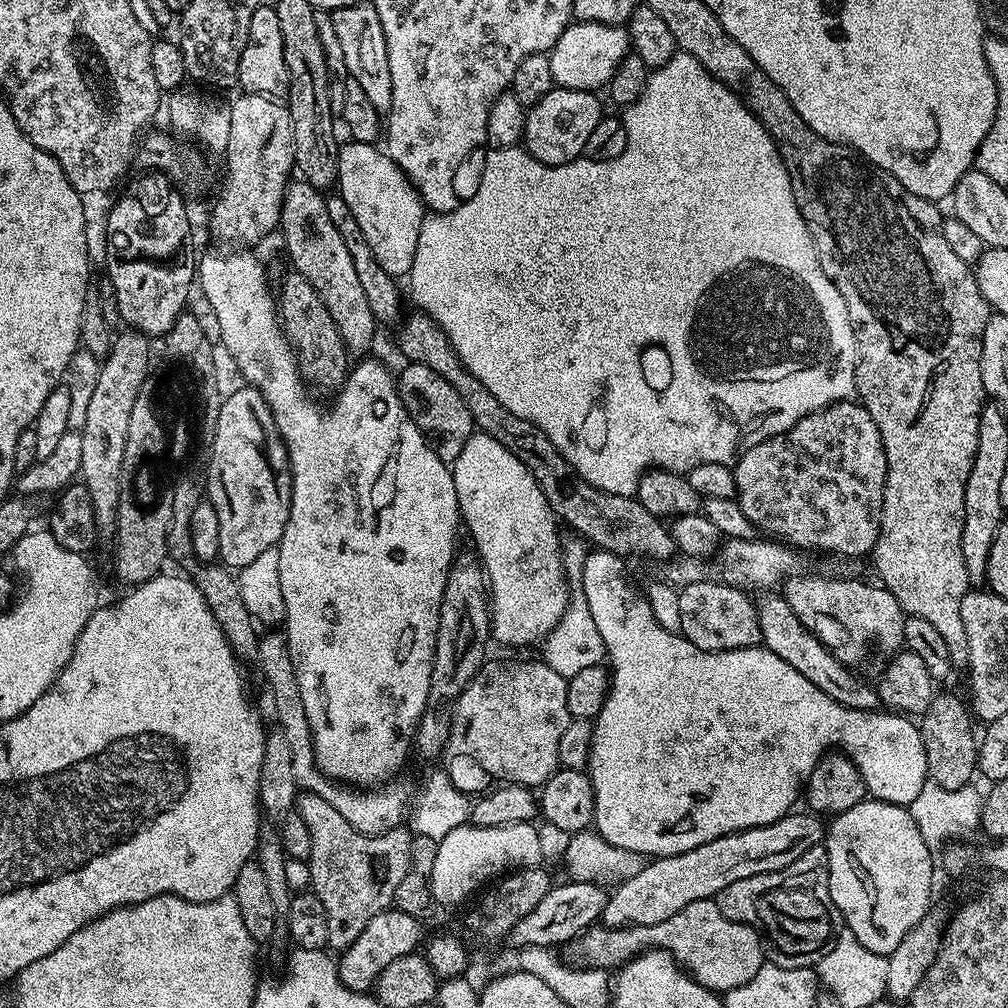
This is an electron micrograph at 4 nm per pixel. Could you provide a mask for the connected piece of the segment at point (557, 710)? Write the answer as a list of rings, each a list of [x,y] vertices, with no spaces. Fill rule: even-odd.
[[[536,658],[536,660],[492,660],[489,659],[478,670],[476,676],[461,692],[461,696],[457,698],[456,704],[453,706],[452,712],[452,729],[448,735],[448,741],[444,747],[444,754],[442,757],[443,771],[448,773],[448,777],[454,782],[456,788],[464,788],[464,775],[473,768],[472,784],[476,788],[480,788],[483,784],[491,785],[493,782],[500,784],[522,784],[526,788],[533,790],[539,789],[544,785],[548,779],[558,771],[561,767],[559,762],[558,746],[561,741],[562,734],[565,733],[569,723],[573,720],[573,716],[568,709],[568,702],[566,700],[566,690],[568,689],[568,680],[562,675],[558,674],[558,670],[554,670],[545,664],[543,659]]]

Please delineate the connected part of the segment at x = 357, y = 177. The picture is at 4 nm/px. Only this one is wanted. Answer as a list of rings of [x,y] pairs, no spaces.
[[[347,143],[340,144],[338,154],[338,195],[350,206],[362,229],[362,238],[366,238],[370,250],[374,250],[374,258],[378,258],[378,266],[391,276],[407,277],[414,266],[418,230],[422,230],[426,215],[424,201],[387,151],[379,152],[376,144]]]

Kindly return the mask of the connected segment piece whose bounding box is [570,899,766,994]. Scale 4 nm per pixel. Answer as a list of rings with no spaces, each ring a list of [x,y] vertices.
[[[715,899],[690,902],[690,906],[682,906],[678,914],[666,918],[657,924],[642,926],[634,924],[627,928],[609,928],[607,926],[593,926],[585,929],[576,937],[570,951],[576,955],[575,963],[585,968],[603,968],[616,970],[628,963],[629,960],[649,950],[663,950],[669,952],[677,964],[688,973],[692,979],[697,980],[702,986],[706,986],[711,992],[723,994],[750,982],[754,974],[766,962],[766,945],[756,929],[748,924],[728,920],[726,914],[722,914],[719,903]]]

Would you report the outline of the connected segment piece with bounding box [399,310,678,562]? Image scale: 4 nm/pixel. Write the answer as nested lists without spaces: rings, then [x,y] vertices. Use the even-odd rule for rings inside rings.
[[[423,310],[409,311],[400,330],[400,352],[405,356],[403,359],[430,366],[434,374],[446,378],[446,382],[450,382],[450,386],[458,390],[458,398],[466,402],[466,410],[470,410],[473,425],[490,438],[502,442],[502,446],[509,448],[530,470],[530,474],[534,474],[534,480],[538,482],[557,521],[564,523],[565,520],[578,531],[575,533],[605,552],[638,552],[642,556],[664,560],[663,562],[671,561],[677,555],[678,549],[672,540],[669,525],[661,517],[650,514],[650,510],[646,510],[646,506],[642,506],[642,502],[635,496],[610,494],[579,479],[570,462],[562,458],[554,442],[546,438],[541,428],[534,426],[526,418],[518,418],[518,414],[510,414],[510,410],[506,410],[506,406],[502,406],[502,402],[498,402],[498,398],[494,398],[494,394],[490,394],[490,390],[486,390],[486,386],[482,386],[482,382],[478,382],[478,378],[474,378],[474,374],[466,370],[450,338],[446,338],[432,316]]]

